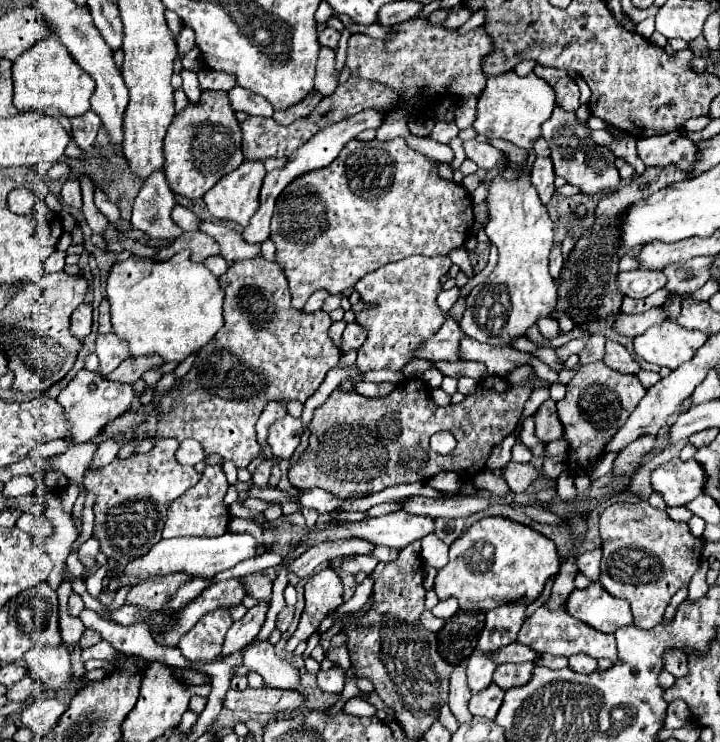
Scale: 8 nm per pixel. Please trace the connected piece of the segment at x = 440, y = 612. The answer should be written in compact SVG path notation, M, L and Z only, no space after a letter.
M447 598L447 600L439 600L439 604L431 610L435 616L439 616L439 618L449 618L449 616L453 616L453 612L457 612L457 600L455 598Z

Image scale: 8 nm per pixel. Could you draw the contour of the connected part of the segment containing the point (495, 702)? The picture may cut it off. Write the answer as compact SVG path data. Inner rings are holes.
M489 684L485 690L481 690L481 694L471 696L471 700L469 700L471 714L493 720L501 706L501 700L503 700L503 690L497 684Z

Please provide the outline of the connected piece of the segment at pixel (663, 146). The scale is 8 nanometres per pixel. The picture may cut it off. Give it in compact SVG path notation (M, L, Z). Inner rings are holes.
M681 132L653 134L637 140L637 154L645 166L665 168L675 164L679 170L693 170L693 162L697 162L697 140Z

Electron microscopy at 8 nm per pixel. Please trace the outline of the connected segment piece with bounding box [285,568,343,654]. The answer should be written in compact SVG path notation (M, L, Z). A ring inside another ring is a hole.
M323 568L313 574L305 584L305 610L299 620L299 628L285 642L285 652L291 654L297 644L305 642L321 624L331 608L343 604L343 584L333 568Z

